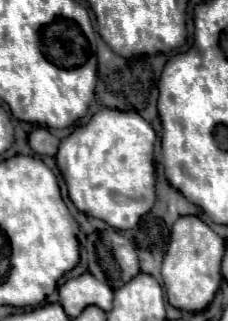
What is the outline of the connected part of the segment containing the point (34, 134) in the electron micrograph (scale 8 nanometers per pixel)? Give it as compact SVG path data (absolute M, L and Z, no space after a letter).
M34 127L28 135L28 143L38 155L56 155L60 139L54 137L46 127Z

